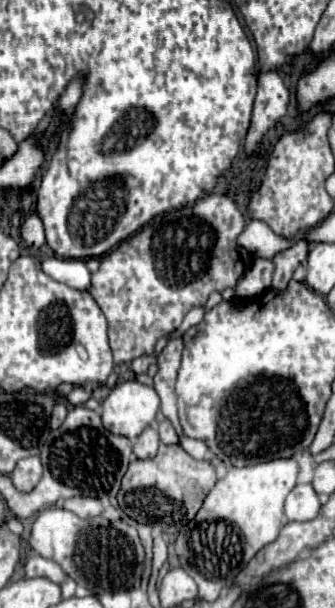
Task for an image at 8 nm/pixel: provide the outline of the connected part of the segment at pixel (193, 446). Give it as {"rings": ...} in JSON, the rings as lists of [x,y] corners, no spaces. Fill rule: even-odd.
{"rings":[[[182,436],[182,438],[180,438],[180,446],[182,446],[190,456],[194,456],[194,458],[198,458],[198,460],[206,458],[206,454],[208,454],[208,446],[206,446],[204,442],[198,442],[198,440],[188,438],[188,436]]]}

